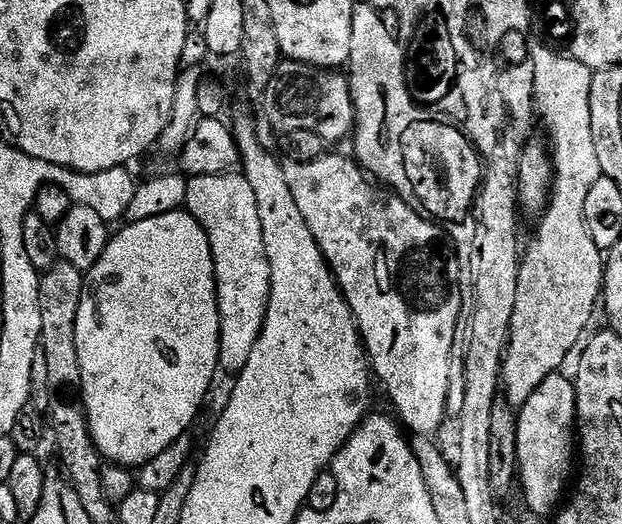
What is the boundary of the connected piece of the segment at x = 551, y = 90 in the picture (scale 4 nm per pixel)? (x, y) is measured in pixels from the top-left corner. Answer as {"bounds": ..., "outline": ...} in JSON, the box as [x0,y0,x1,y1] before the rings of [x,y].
{"bounds":[500,43,604,409],"outline":[[[534,43],[530,47],[528,59],[535,65],[535,89],[534,102],[536,104],[537,114],[542,115],[544,122],[550,126],[550,143],[549,150],[552,152],[552,166],[554,168],[554,177],[552,180],[552,190],[550,192],[550,202],[546,204],[546,210],[541,212],[538,223],[538,232],[534,235],[534,240],[530,243],[530,248],[525,248],[524,254],[520,259],[518,269],[518,292],[516,293],[516,309],[512,313],[512,321],[510,322],[510,338],[504,348],[504,358],[502,360],[502,381],[500,384],[501,394],[507,399],[509,406],[514,409],[521,408],[523,403],[528,401],[528,397],[532,397],[532,393],[536,393],[536,389],[540,389],[540,385],[549,375],[561,372],[562,362],[570,355],[570,350],[574,346],[577,348],[583,342],[584,336],[587,334],[586,326],[590,323],[590,318],[594,315],[594,306],[599,306],[600,296],[604,291],[604,255],[598,250],[598,246],[592,241],[592,237],[586,228],[584,221],[584,201],[588,198],[588,189],[592,189],[592,185],[596,185],[598,179],[603,178],[600,169],[600,157],[596,157],[596,141],[592,141],[592,109],[590,108],[590,90],[592,89],[592,81],[594,80],[594,71],[588,65],[584,65],[580,61],[576,61],[574,56],[569,53],[557,55],[550,47],[545,47],[542,43]]]}

